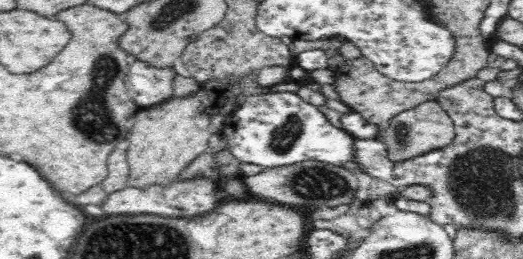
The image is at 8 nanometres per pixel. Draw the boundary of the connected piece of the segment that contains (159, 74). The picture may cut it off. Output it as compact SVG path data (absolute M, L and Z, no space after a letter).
M133 58L125 79L126 90L140 109L148 109L174 97L174 79L177 76L171 65L157 67Z

